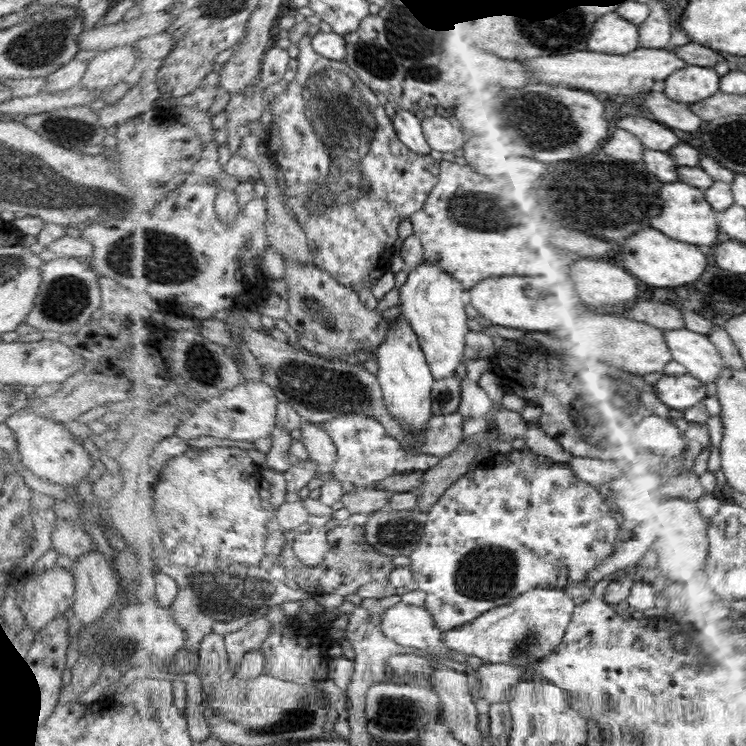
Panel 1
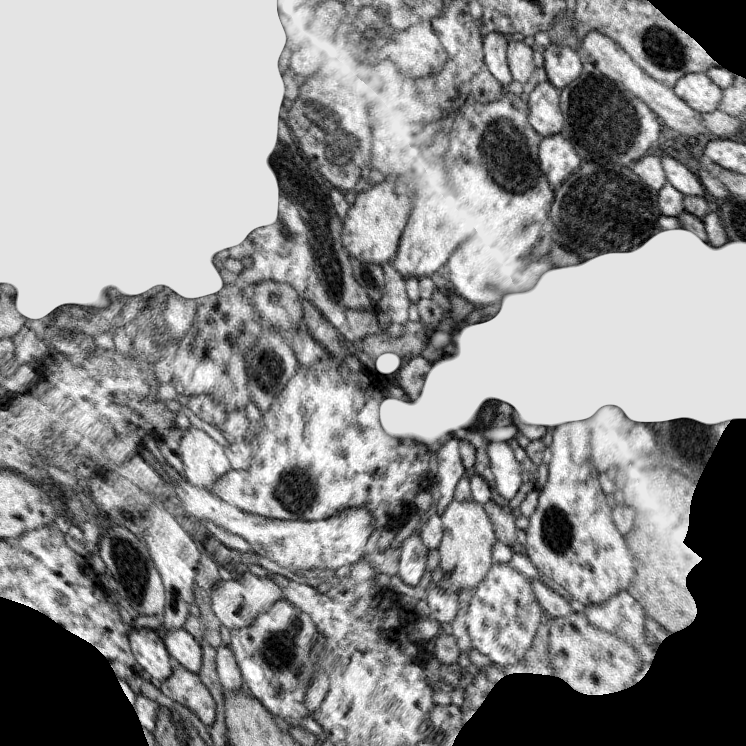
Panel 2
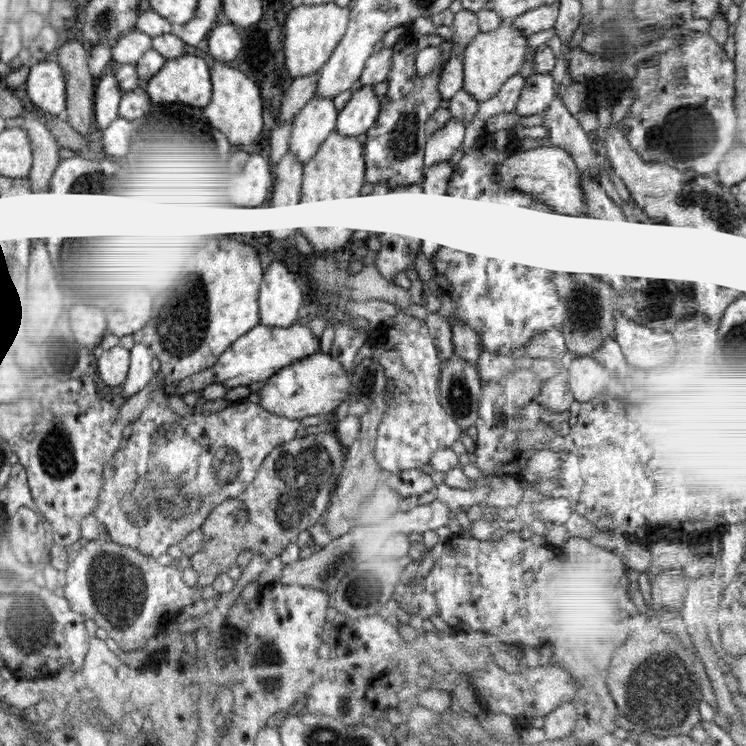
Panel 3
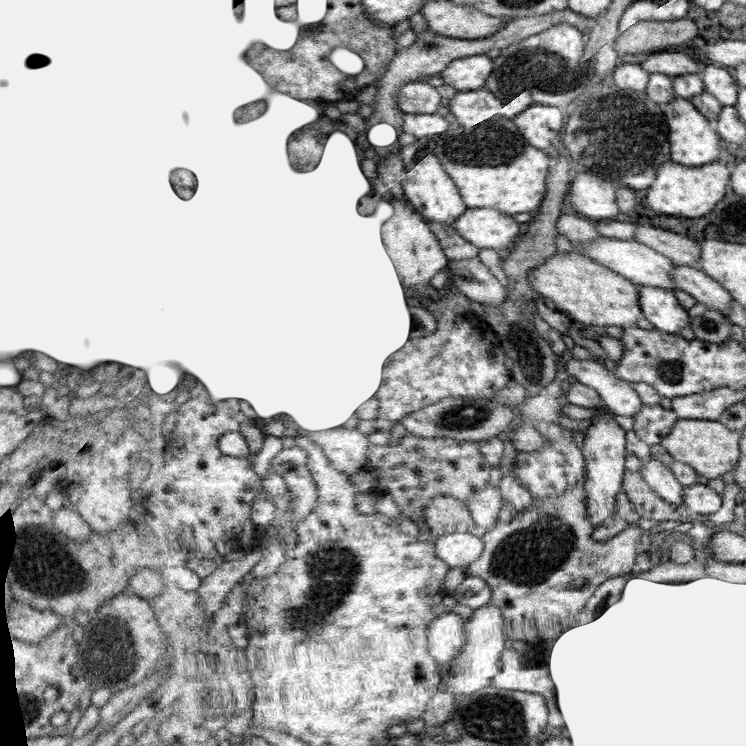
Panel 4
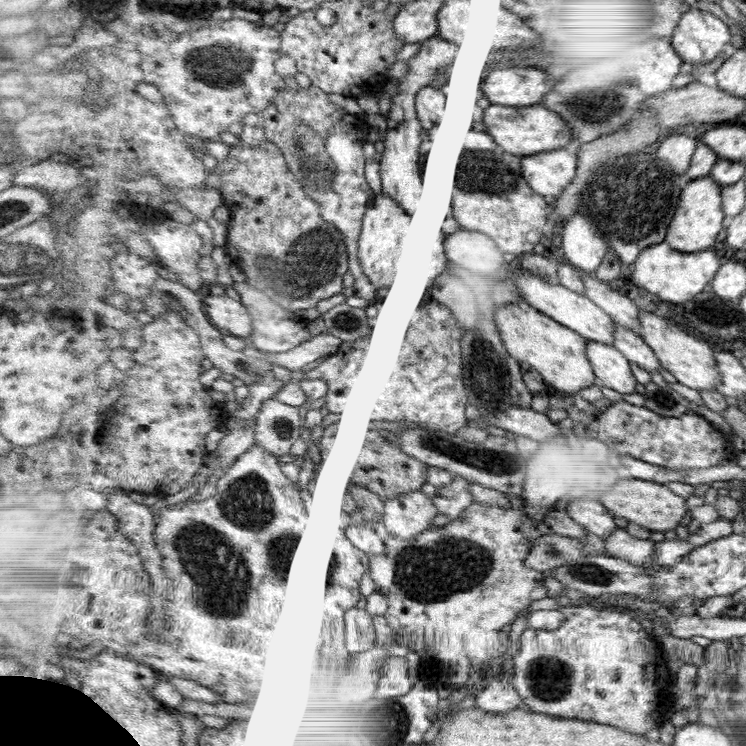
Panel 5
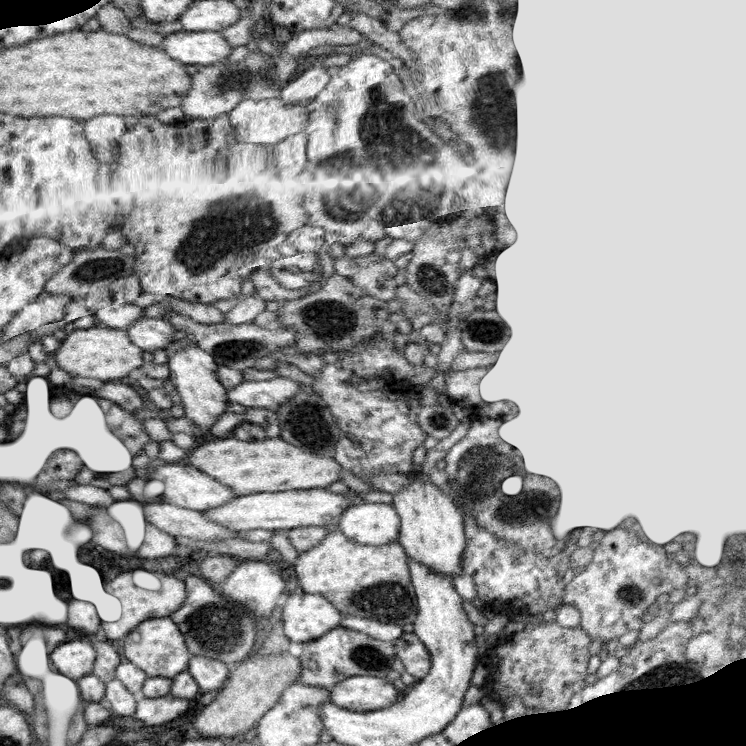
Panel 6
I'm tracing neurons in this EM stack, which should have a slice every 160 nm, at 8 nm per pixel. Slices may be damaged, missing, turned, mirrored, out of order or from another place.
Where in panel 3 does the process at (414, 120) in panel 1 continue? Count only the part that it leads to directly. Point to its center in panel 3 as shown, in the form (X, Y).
(140, 373)

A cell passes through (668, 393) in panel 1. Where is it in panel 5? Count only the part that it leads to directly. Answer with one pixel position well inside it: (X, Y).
(611, 367)

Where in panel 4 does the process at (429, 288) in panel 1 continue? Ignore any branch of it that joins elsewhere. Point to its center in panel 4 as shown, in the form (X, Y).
(431, 191)

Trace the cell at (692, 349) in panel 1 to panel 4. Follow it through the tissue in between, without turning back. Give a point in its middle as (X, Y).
(637, 261)

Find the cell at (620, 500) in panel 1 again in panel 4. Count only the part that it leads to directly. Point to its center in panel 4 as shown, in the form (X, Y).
(622, 399)

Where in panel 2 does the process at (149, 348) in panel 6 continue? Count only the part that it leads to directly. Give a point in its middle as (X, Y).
(413, 557)

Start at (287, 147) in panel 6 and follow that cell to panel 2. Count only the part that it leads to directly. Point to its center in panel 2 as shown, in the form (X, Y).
(172, 549)

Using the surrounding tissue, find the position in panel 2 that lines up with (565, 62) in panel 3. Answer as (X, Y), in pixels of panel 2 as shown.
(408, 597)

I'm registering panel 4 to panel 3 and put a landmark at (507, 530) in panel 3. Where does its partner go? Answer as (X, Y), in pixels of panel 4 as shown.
(270, 486)

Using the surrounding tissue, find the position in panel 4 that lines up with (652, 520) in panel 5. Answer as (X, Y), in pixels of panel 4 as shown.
(699, 460)

